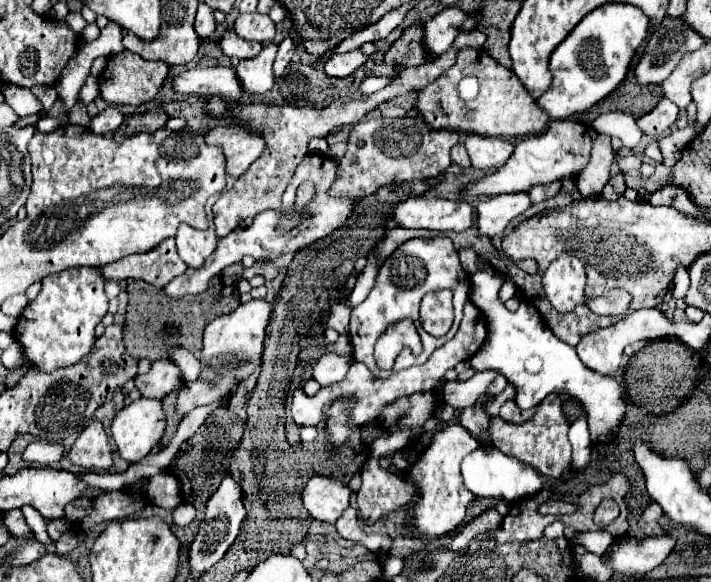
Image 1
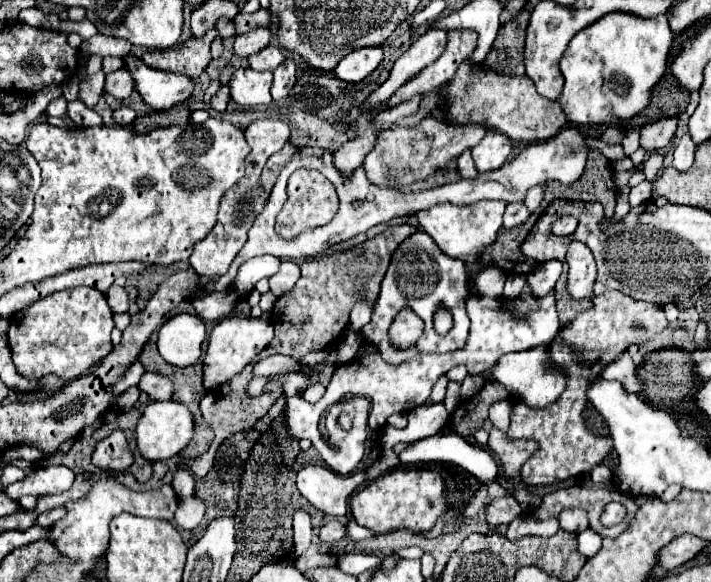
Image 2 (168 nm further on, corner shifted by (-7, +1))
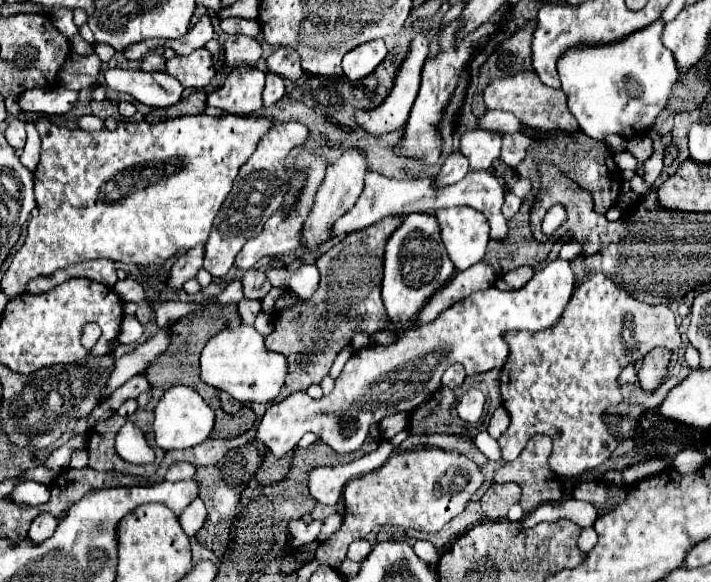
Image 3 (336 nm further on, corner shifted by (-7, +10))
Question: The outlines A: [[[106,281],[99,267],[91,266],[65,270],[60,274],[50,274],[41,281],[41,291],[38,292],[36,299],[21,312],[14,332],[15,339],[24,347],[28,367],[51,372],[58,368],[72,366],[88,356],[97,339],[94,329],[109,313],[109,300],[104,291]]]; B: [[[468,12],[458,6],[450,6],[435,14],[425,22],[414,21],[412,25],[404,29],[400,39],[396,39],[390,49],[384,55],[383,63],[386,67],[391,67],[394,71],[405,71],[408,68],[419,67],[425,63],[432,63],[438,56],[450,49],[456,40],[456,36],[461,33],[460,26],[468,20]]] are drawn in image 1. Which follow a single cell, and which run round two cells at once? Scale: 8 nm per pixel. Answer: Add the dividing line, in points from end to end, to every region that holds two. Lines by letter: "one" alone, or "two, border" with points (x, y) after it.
A: one
B: two, border (425, 22), (423, 24), (423, 45), (436, 57)

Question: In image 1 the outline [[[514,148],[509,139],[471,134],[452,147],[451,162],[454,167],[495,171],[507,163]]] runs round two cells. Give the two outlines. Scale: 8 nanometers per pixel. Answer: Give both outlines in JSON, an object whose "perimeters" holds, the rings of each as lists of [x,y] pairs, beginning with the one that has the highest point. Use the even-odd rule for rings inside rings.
{"perimeters":[[[[467,135],[463,137],[474,170],[495,171],[505,165],[514,152],[515,145],[509,139]]],[[[463,141],[454,145],[451,149],[451,162],[454,167],[472,169],[470,156]]]]}

